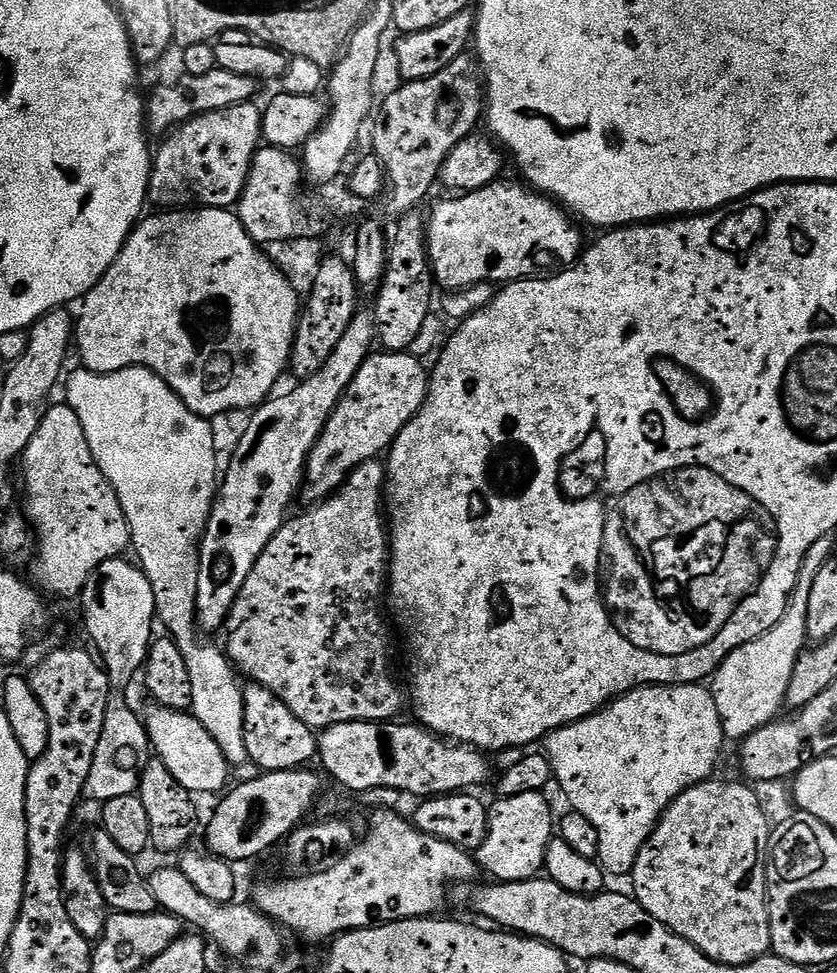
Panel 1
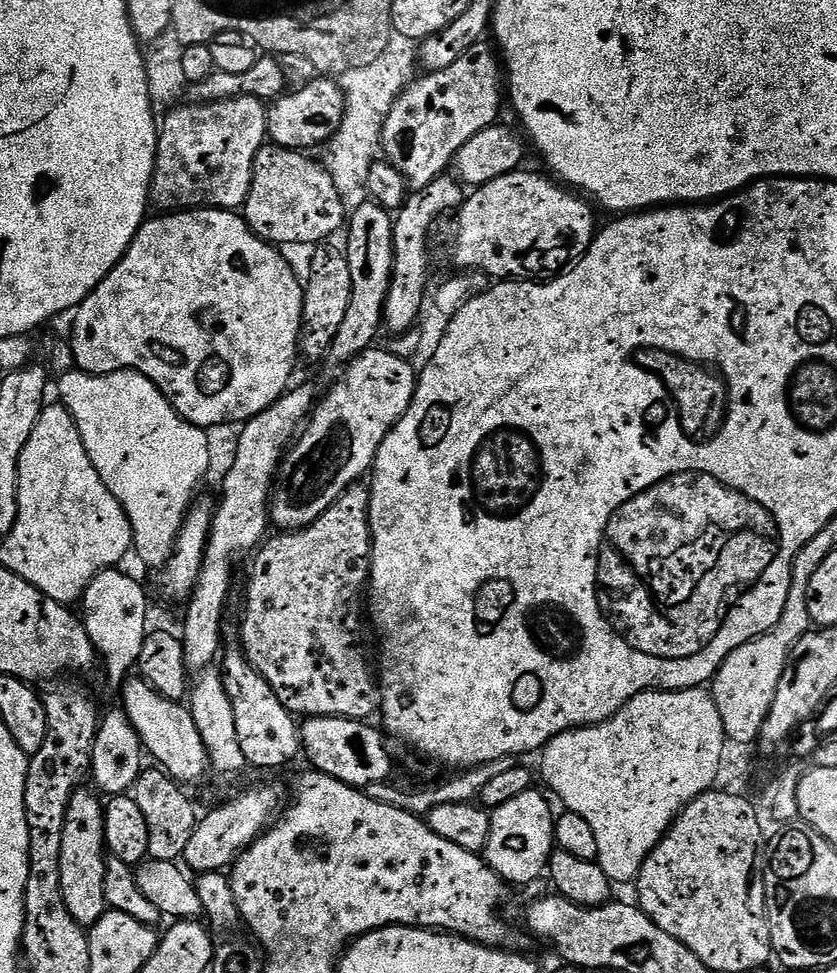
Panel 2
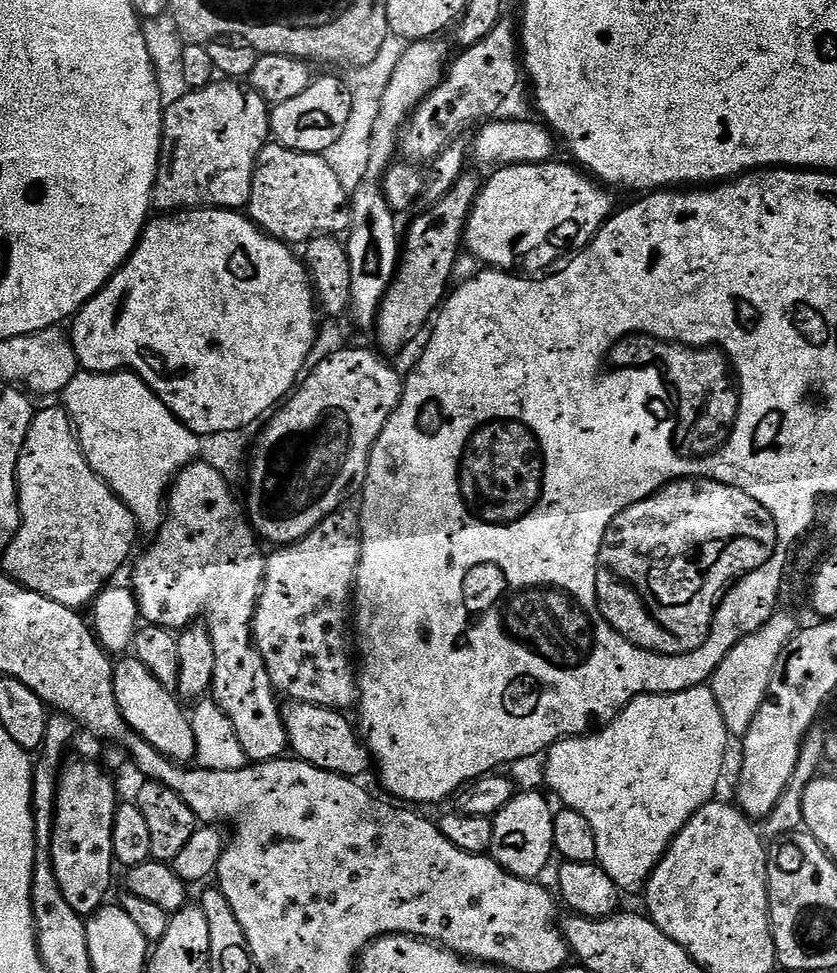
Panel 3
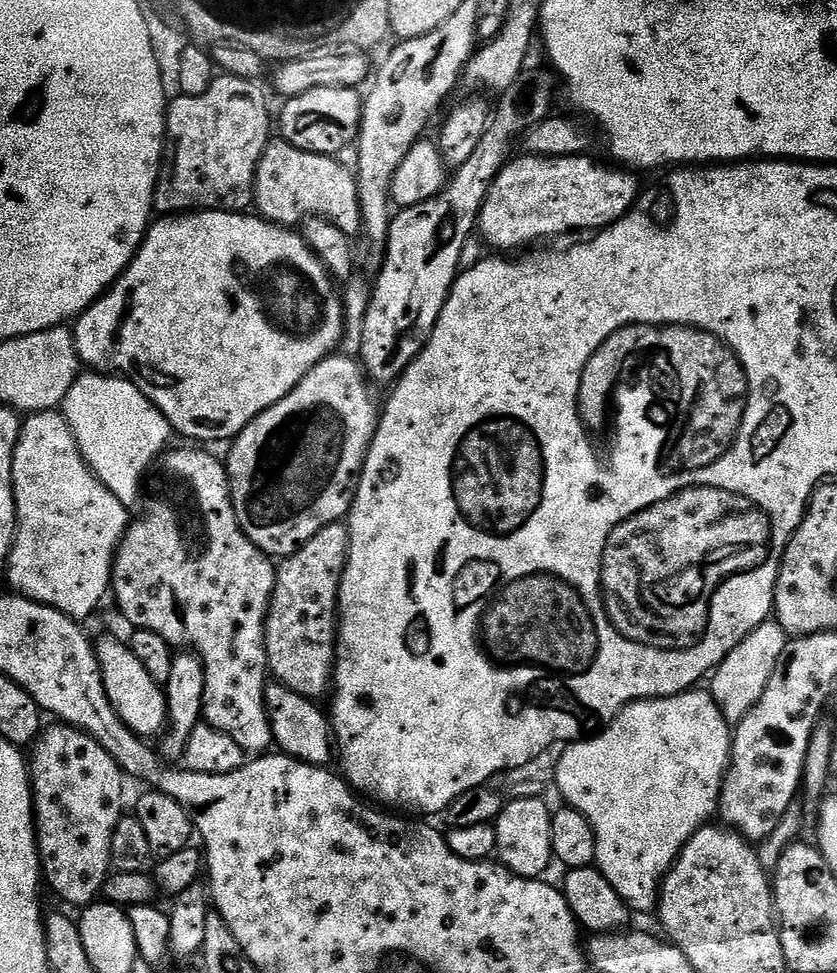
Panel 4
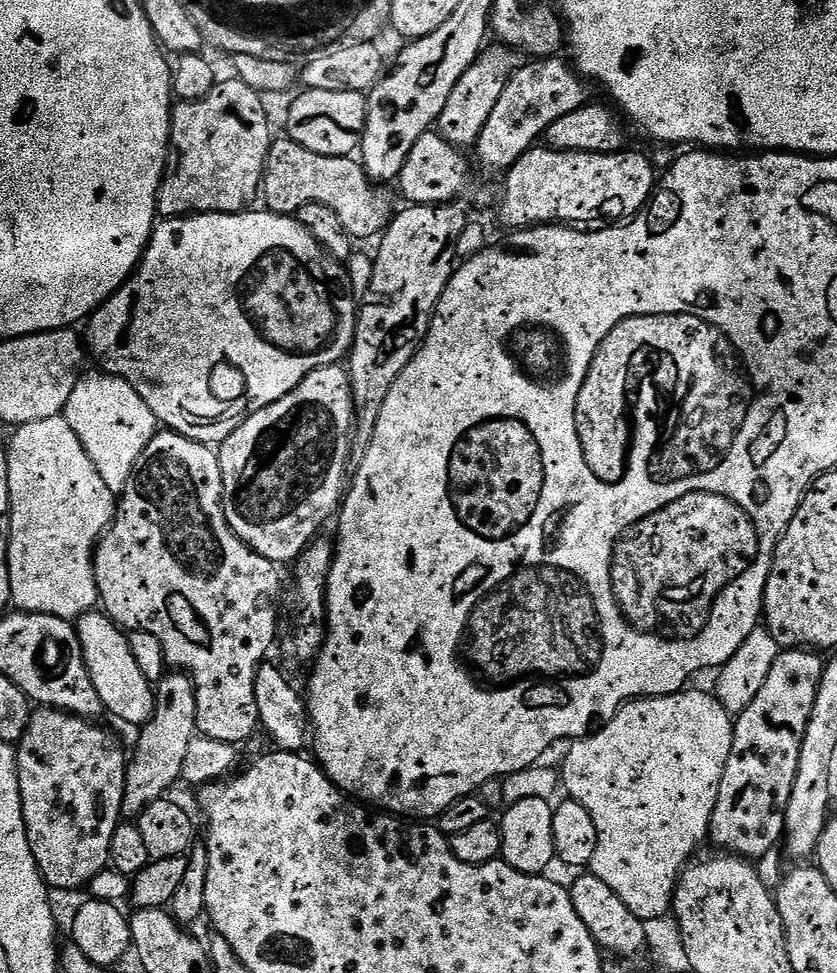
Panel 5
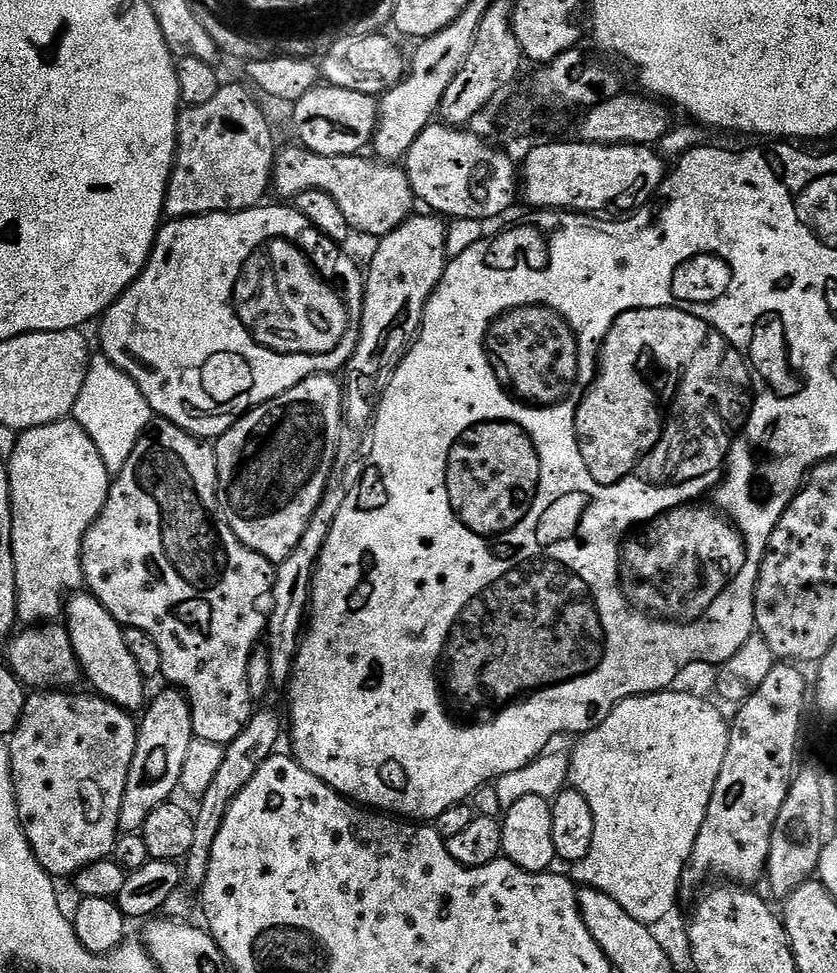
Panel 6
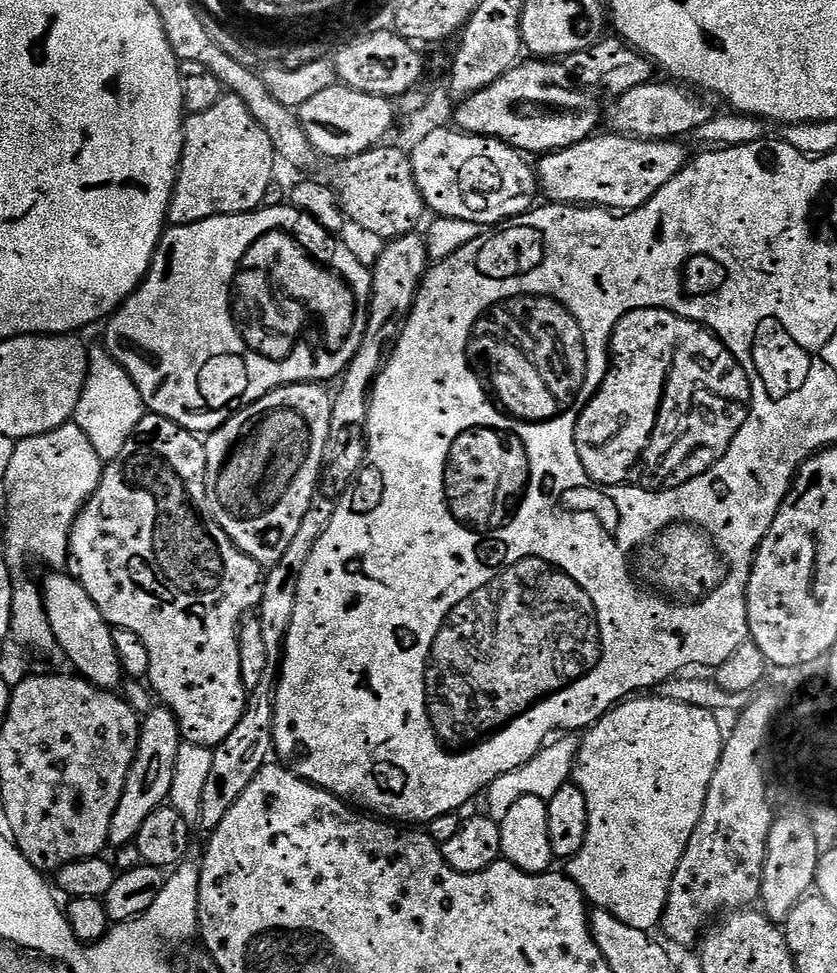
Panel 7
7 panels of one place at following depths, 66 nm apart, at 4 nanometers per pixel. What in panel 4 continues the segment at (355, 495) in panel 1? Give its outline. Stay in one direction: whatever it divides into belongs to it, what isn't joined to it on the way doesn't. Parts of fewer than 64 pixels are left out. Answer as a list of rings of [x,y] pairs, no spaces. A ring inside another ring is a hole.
[[[347,523],[328,524],[310,542],[306,542],[292,556],[283,557],[279,561],[276,570],[276,585],[272,595],[272,604],[268,608],[268,623],[266,624],[267,642],[266,650],[268,656],[268,671],[279,683],[285,684],[290,690],[307,696],[309,700],[319,701],[320,696],[327,697],[334,684],[334,669],[336,667],[336,634],[338,631],[338,609],[340,606],[340,579],[344,573],[344,563],[348,557],[348,526]]]

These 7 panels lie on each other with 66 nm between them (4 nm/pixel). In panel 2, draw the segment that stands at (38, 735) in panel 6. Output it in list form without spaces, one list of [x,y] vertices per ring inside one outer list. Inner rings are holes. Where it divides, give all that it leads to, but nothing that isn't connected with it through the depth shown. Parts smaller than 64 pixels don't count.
[[[81,786],[70,798],[70,806],[66,810],[66,826],[62,830],[62,898],[66,898],[66,910],[82,926],[91,926],[109,911],[108,899],[104,897],[106,882],[106,866],[109,857],[106,855],[104,841],[105,805],[101,797],[91,787]]]

